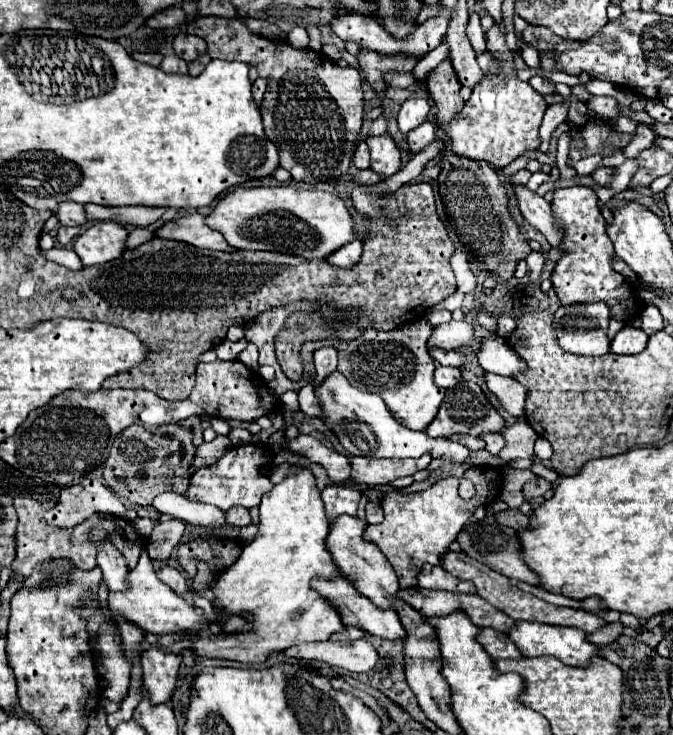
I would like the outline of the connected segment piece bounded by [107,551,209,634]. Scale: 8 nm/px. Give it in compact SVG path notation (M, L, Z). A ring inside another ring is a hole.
M144 551L139 559L139 564L135 570L129 570L127 574L127 590L119 594L107 596L107 608L113 614L123 614L123 618L131 618L135 626L139 626L143 632L151 634L193 634L193 632L203 632L209 628L209 622L183 598L179 598L169 586L165 586L153 568L153 562L149 560L147 551Z

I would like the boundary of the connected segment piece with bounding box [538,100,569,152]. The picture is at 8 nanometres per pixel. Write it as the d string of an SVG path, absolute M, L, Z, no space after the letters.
M569 100L565 104L553 104L547 108L543 124L539 128L539 135L542 140L538 148L539 151L547 152L553 132L557 130L559 124L563 124L567 120L567 110L569 110Z

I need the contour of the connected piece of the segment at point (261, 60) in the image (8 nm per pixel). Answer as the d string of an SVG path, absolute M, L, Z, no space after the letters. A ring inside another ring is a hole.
M197 18L187 26L187 34L195 34L207 42L207 52L199 56L195 62L189 64L189 74L199 76L205 66L219 58L219 60L239 60L243 64L253 64L261 78L269 80L263 104L261 104L261 116L267 138L275 142L279 150L279 166L283 166L295 182L315 186L319 182L333 180L341 174L349 172L357 134L363 124L363 90L361 90L361 76L355 68L347 66L341 68L333 60L329 60L323 52L315 52L309 48L293 48L285 38L269 40L265 36L259 36L251 32L245 24L245 20L239 18Z

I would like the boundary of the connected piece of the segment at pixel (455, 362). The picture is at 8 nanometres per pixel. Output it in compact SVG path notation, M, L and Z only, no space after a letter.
M429 348L429 354L435 362L443 364L443 366L451 366L451 368L463 368L467 364L465 354L461 350L437 350L437 348Z

